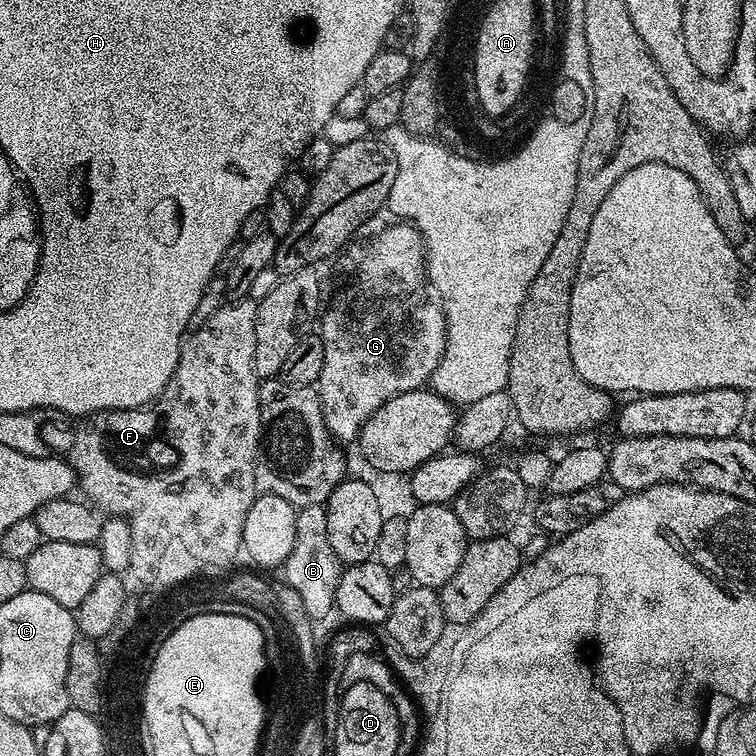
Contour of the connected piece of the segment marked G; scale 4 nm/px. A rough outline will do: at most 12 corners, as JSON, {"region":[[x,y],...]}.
{"region":[[411,222],[357,246],[325,320],[337,442],[425,387],[444,308]]}

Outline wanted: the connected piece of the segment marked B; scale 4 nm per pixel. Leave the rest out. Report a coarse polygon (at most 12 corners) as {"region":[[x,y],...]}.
{"region":[[325,505],[299,509],[282,580],[312,620],[335,608],[342,565]]}

